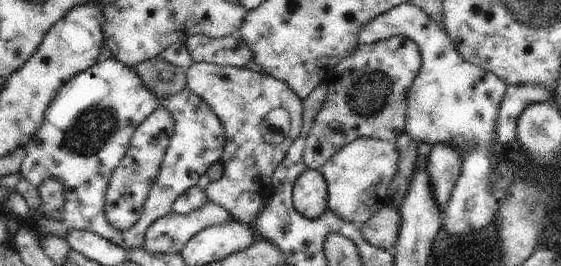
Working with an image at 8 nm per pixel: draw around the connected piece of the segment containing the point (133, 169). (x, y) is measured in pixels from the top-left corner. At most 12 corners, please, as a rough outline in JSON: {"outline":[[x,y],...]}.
{"outline":[[155,109],[137,128],[105,195],[118,231],[141,215],[175,119]]}

